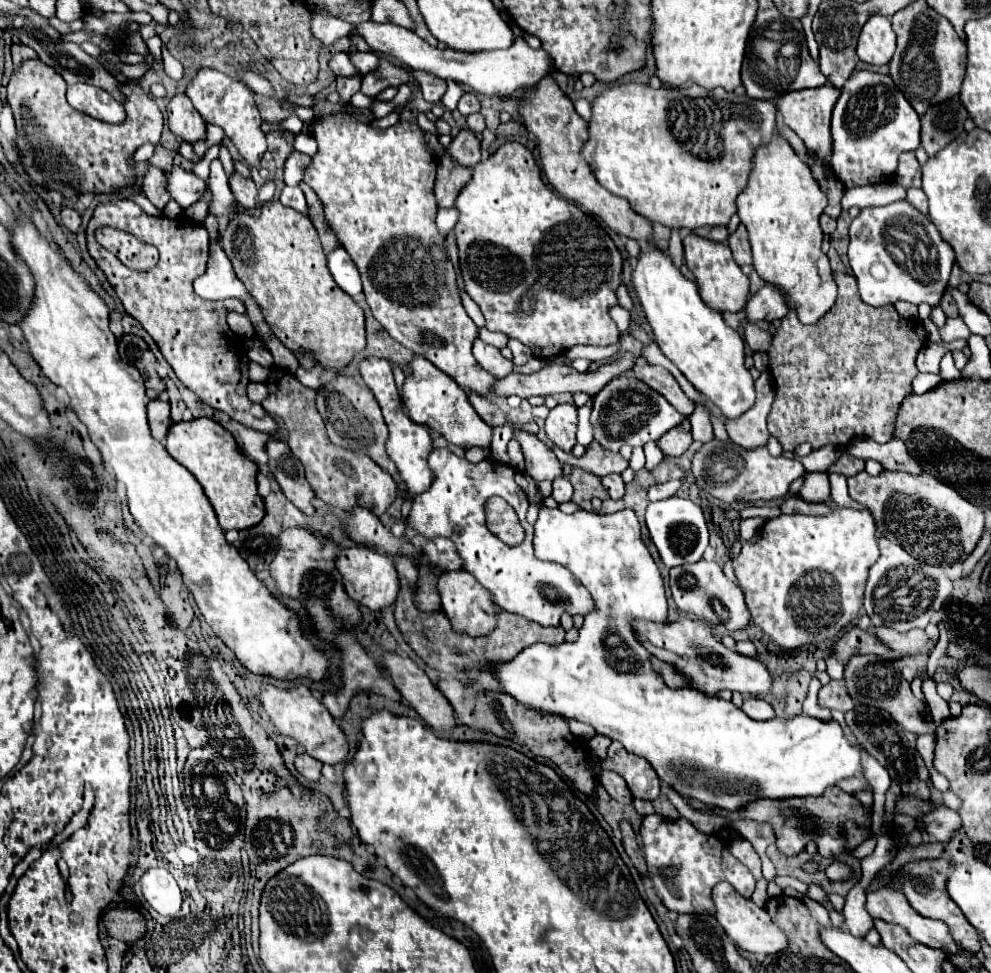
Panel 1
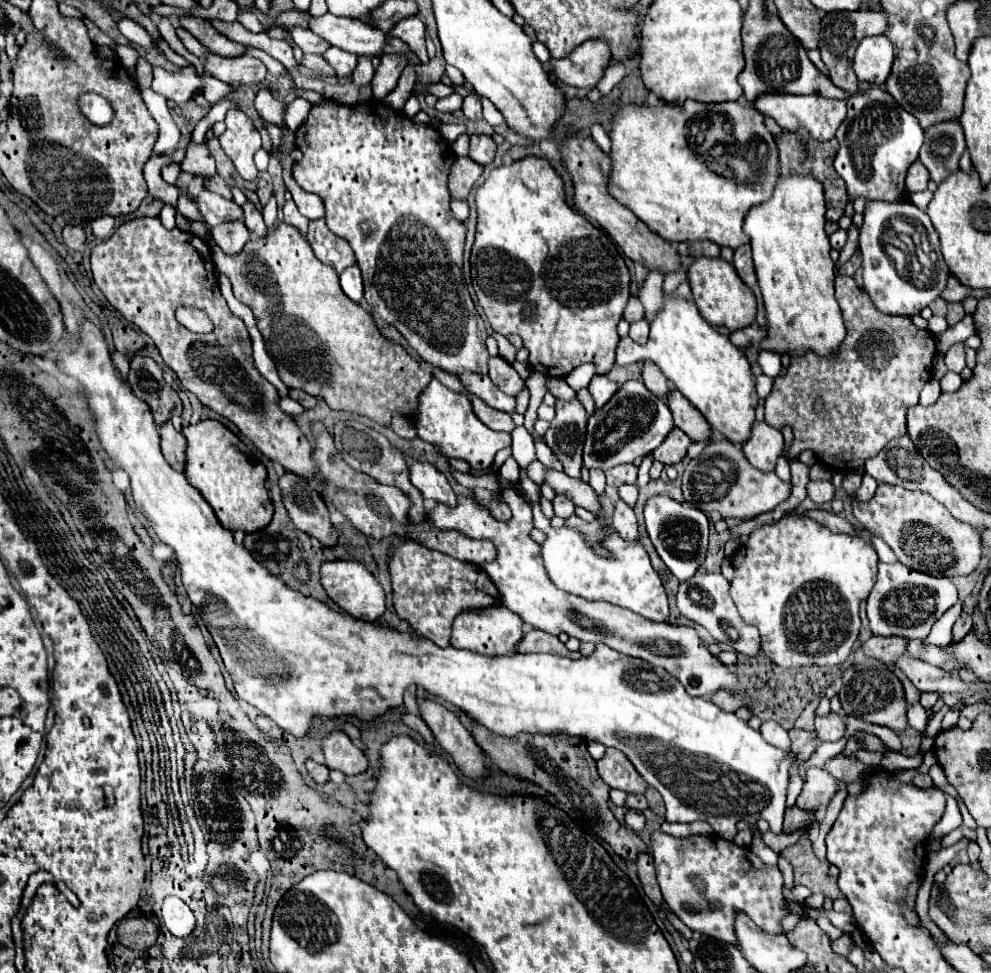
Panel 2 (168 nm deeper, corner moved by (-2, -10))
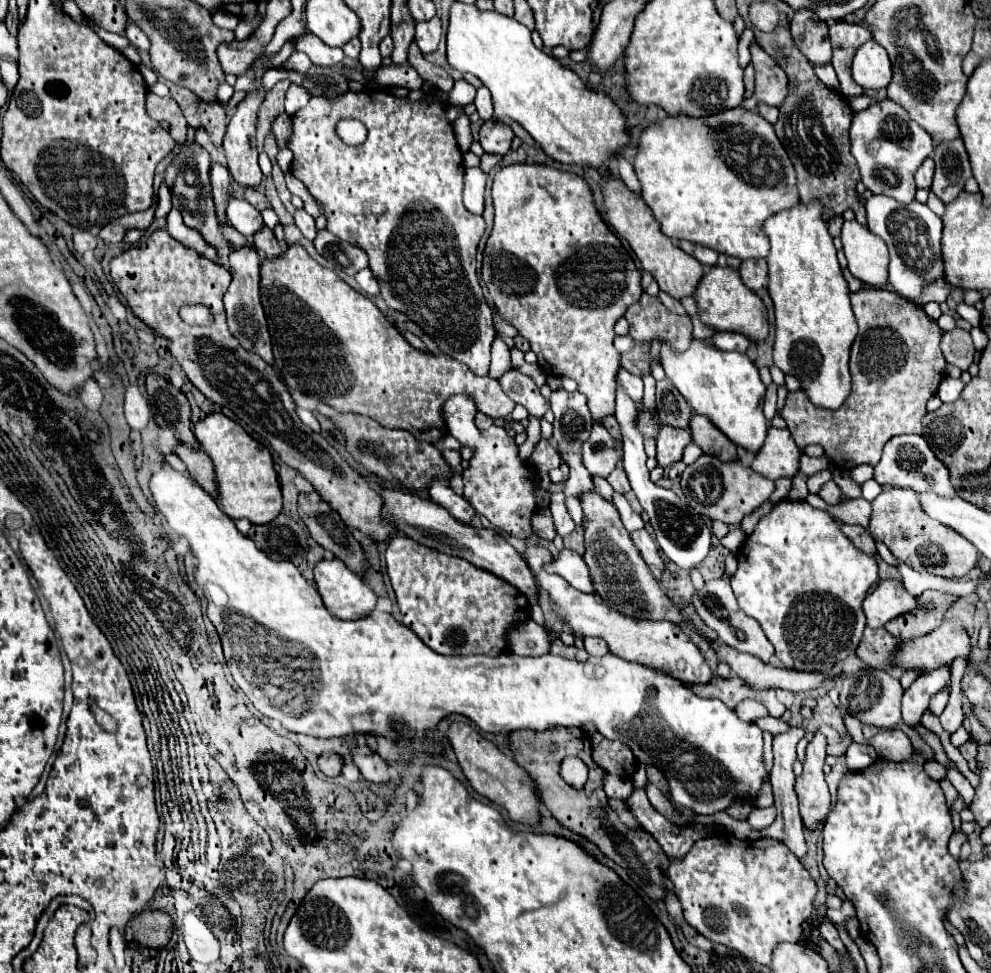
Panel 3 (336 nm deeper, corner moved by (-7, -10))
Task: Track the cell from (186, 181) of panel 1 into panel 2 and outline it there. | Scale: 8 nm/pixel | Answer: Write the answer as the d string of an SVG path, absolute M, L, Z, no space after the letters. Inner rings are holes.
M204 190L200 196L196 196L196 206L200 208L202 216L210 226L232 222L232 220L242 220L244 212L238 204L232 200L226 200L220 194L214 194L210 190Z

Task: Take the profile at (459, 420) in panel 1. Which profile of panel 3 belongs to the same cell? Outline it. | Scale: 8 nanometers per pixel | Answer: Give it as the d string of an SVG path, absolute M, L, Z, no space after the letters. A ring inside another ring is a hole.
M465 394L449 396L443 404L447 434L457 438L461 446L469 446L473 450L469 468L467 472L463 472L463 484L465 484L463 496L493 526L517 538L525 538L531 532L531 514L537 508L531 492L533 470L525 468L525 464L517 458L517 446L505 428L491 426L489 430L479 430L475 426L475 414L477 414L475 402Z

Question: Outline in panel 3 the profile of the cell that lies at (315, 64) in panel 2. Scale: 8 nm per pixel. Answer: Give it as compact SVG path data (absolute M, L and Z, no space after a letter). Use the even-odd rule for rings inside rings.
M293 52L283 66L285 66L287 70L295 70L295 72L305 74L305 72L311 68L311 64L313 64L313 62L309 60L309 56L305 56L303 52Z

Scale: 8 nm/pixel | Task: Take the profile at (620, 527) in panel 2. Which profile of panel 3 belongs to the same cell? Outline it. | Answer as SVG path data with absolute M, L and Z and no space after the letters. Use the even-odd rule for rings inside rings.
M633 530L633 532L631 532L631 540L633 540L633 544L637 546L637 550L641 552L643 560L645 560L651 568L655 568L657 572L661 572L661 570L663 570L663 562L661 562L661 558L659 558L657 544L655 544L653 538L649 536L649 532L647 532L647 530Z

